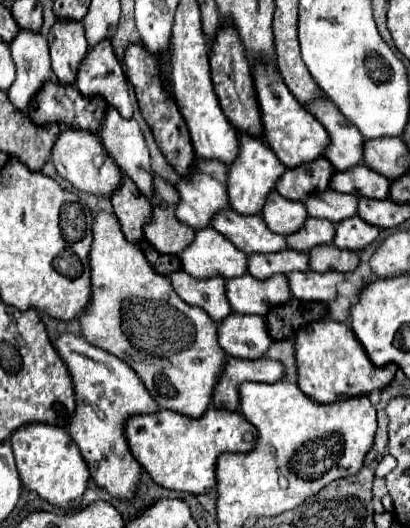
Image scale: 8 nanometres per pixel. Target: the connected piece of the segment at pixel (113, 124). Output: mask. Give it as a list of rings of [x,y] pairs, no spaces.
[[[108,106],[98,136],[122,172],[134,180],[144,196],[148,196],[148,192],[152,192],[152,168],[138,122],[120,116],[116,108]]]

